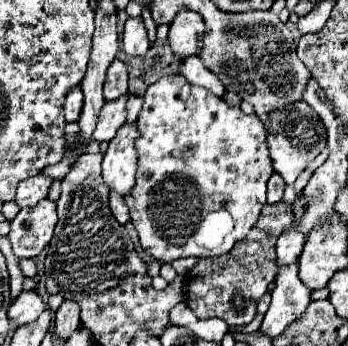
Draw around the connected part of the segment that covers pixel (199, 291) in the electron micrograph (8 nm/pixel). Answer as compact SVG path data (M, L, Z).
M279 202L265 206L265 216L251 228L243 242L237 242L233 250L219 258L197 260L195 268L187 274L187 306L197 318L217 316L229 326L247 326L255 312L259 298L267 292L267 286L275 280L277 258L275 242L283 230L291 224L291 206Z

